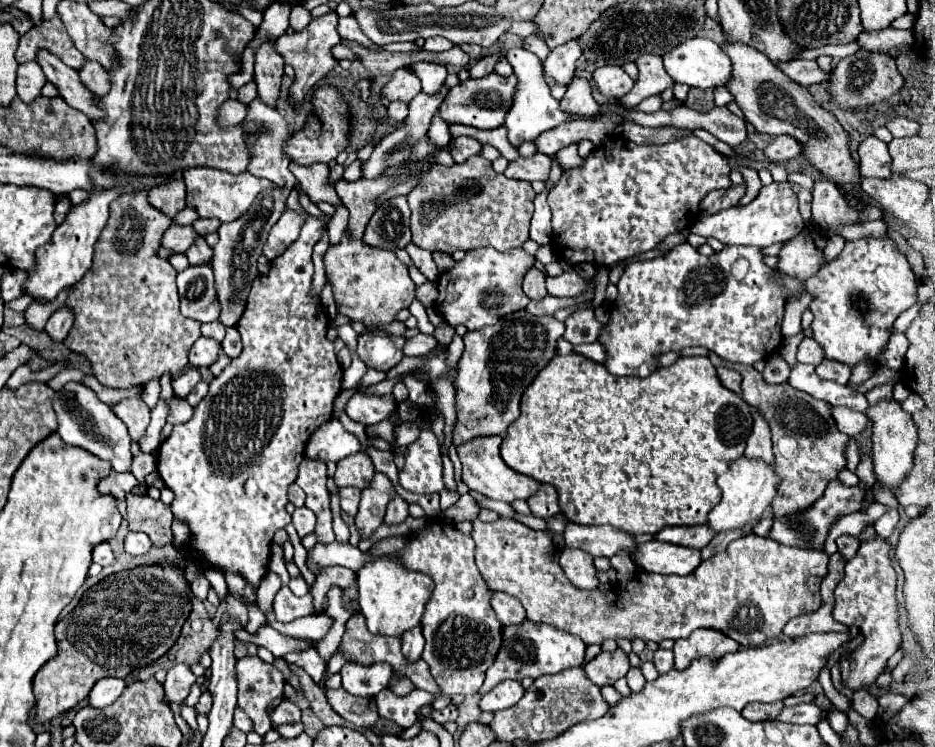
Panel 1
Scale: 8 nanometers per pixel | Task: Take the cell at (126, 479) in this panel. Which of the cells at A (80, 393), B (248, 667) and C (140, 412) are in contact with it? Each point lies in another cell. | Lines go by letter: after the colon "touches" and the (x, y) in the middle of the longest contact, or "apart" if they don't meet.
A: touches (120, 471)
B: apart
C: apart

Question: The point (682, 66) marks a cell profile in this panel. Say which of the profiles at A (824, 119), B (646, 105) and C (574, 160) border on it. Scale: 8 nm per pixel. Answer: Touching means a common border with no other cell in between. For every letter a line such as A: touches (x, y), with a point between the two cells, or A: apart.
A: touches (730, 62)
B: apart
C: apart

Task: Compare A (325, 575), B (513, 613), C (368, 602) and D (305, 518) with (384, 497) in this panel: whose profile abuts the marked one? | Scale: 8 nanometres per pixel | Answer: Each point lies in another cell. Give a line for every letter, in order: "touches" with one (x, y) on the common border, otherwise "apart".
A: apart
B: apart
C: apart
D: apart

